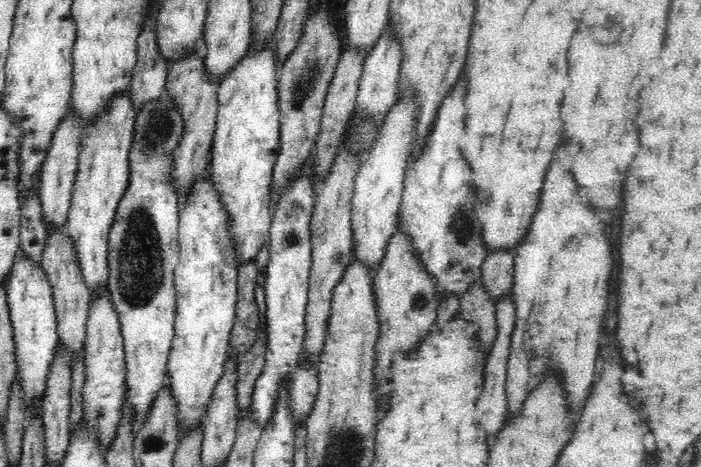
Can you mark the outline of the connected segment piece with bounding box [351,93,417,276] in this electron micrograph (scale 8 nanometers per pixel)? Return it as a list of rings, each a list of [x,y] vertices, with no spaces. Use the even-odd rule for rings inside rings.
[[[402,94],[392,104],[368,158],[361,162],[355,176],[355,187],[351,200],[351,223],[353,230],[353,250],[356,258],[375,275],[387,254],[386,246],[392,234],[396,233],[399,222],[398,212],[403,199],[406,168],[412,148],[412,126],[416,120],[415,94]]]

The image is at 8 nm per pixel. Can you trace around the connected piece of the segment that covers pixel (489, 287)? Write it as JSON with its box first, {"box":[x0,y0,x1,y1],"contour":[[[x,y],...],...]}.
{"box":[482,250,515,303],"contour":[[[493,250],[482,264],[482,284],[494,303],[512,290],[514,257],[515,250]]]}

